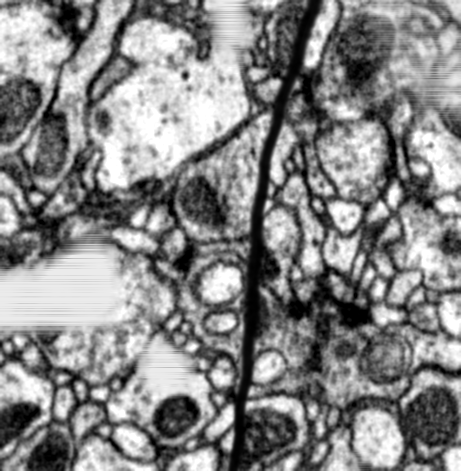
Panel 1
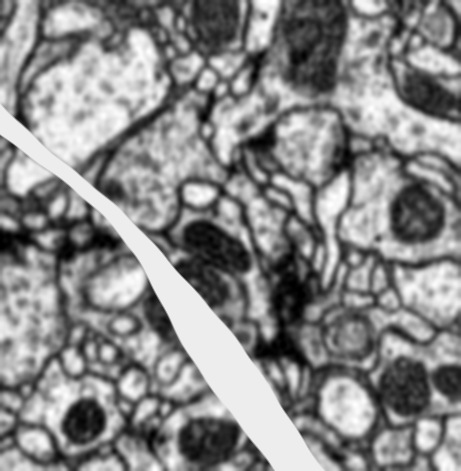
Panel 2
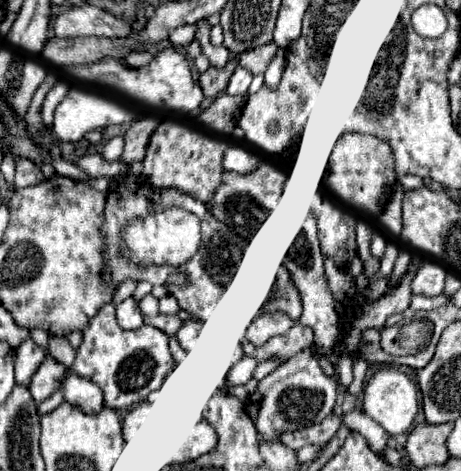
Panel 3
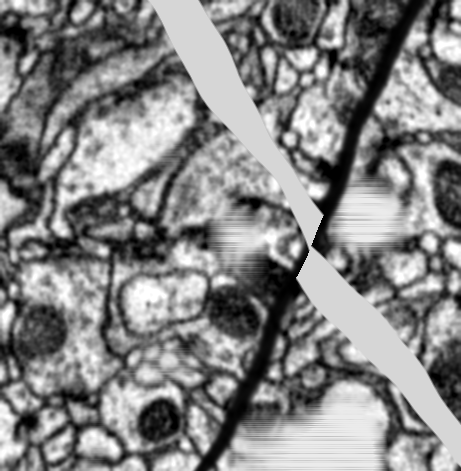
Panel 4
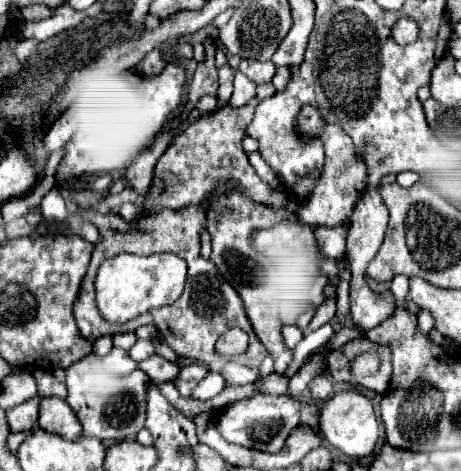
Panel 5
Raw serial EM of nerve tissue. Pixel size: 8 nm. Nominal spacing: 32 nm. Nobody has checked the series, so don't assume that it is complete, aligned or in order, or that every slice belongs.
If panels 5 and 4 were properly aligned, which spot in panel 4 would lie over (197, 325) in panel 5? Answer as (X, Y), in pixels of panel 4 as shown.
(223, 338)

